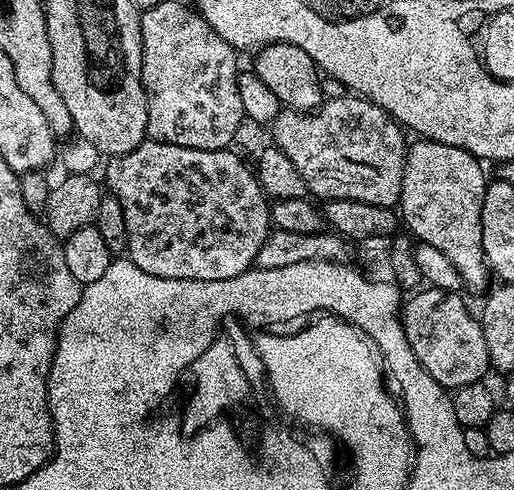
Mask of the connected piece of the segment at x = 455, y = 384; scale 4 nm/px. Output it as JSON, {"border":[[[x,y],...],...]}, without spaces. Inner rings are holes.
{"border":[[[423,288],[412,293],[408,297],[412,298],[408,302],[406,299],[401,306],[403,331],[409,340],[409,348],[413,348],[413,356],[417,356],[421,368],[425,368],[425,372],[429,372],[429,376],[433,376],[433,380],[437,380],[437,384],[446,386],[451,392],[458,390],[460,386],[465,384],[484,381],[488,377],[487,370],[489,371],[491,366],[489,348],[483,335],[480,319],[476,315],[475,318],[471,315],[470,308],[463,303],[463,296],[462,293],[454,290]]]}

